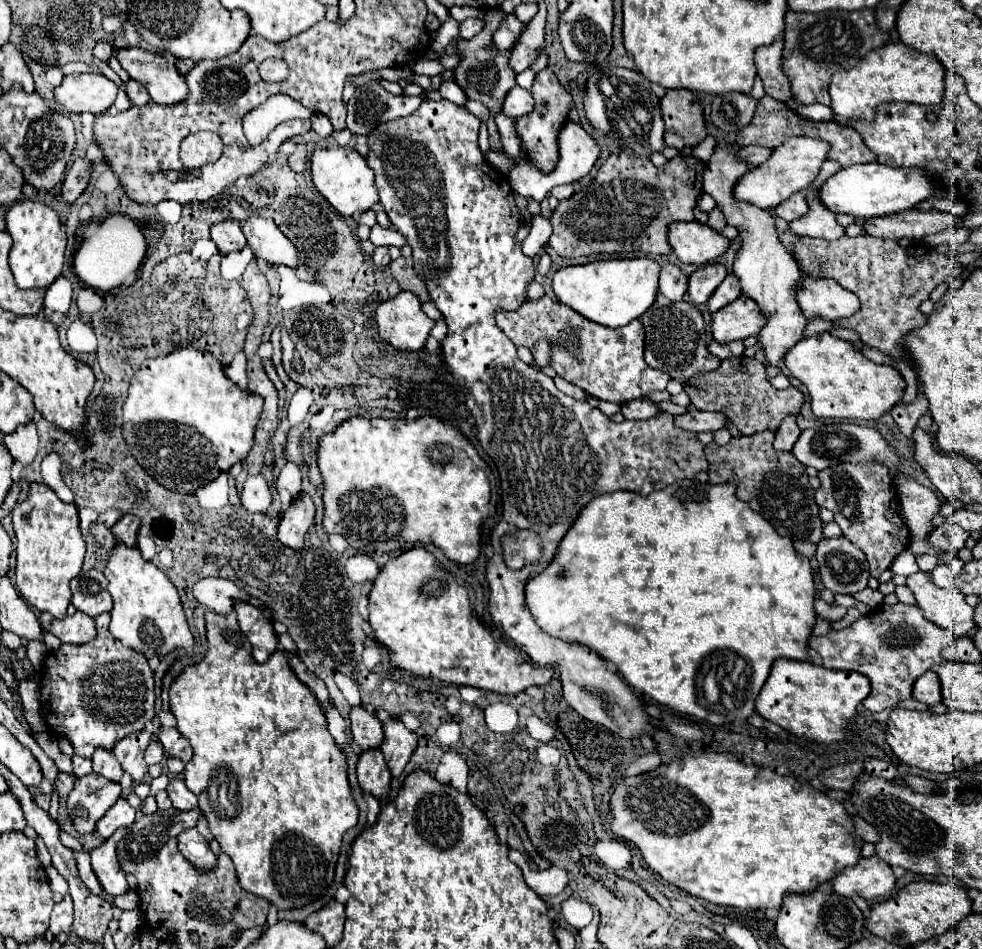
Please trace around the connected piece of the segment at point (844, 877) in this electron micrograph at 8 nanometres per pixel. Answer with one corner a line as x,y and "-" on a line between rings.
861,857
855,867
841,871
833,881
833,889
843,897
863,897
867,901
889,899
895,891
895,875
879,857

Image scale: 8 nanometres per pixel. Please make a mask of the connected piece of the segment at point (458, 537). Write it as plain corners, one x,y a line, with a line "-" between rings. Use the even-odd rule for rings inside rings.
351,417
319,439
317,453
325,483
323,527
327,533
343,535
351,547
367,555
375,551
395,551
397,541
405,541
433,543
441,547
451,561
461,565
469,565
479,557
481,525
495,515
495,503
491,501
491,469
469,439
453,425
437,417
419,417
415,421
-
427,453
449,453
449,461
433,461

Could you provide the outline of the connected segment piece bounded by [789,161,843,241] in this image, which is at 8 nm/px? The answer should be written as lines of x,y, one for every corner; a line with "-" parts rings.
833,161
825,163
819,177
803,191
809,211
807,215
795,219
789,223
791,231
797,235
809,235
809,237
821,237
821,239
839,239
843,235
843,227
837,223
837,213
831,213
823,203
819,203
819,185
827,181
831,175
835,175
841,167

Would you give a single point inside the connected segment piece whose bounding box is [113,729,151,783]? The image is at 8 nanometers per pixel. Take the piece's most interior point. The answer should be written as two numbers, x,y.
130,751

